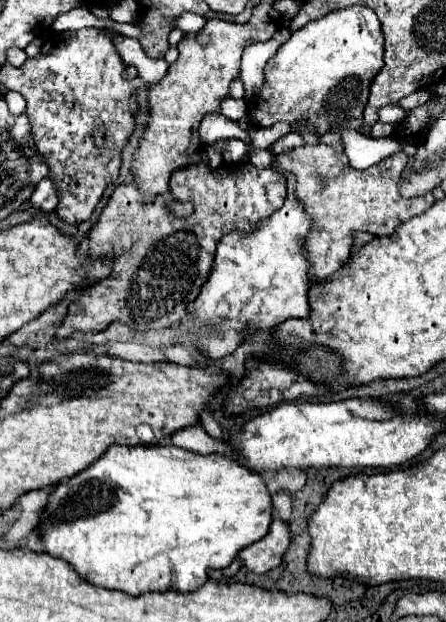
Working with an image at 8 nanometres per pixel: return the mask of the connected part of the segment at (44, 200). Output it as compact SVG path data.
M42 179L38 183L38 187L34 189L32 197L28 199L28 207L32 209L38 209L38 211L54 211L54 207L58 205L58 193L54 189L54 183L50 183L50 179Z

